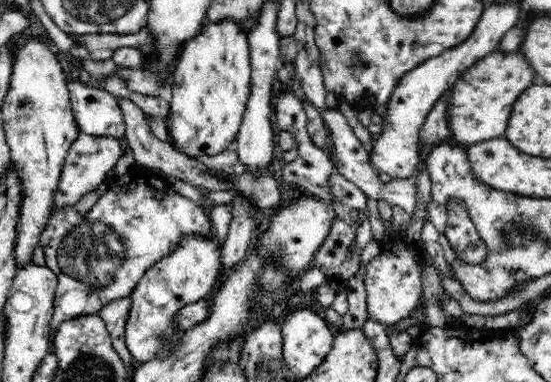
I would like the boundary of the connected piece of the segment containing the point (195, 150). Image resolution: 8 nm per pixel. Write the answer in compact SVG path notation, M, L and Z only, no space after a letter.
M221 18L215 25L207 25L200 32L201 35L196 35L191 40L195 45L186 43L181 50L180 60L177 61L176 71L173 72L173 87L169 90L172 117L166 121L169 138L173 144L171 147L179 154L195 159L201 155L213 157L227 150L240 131L252 91L251 48L245 31L237 25L237 21Z

